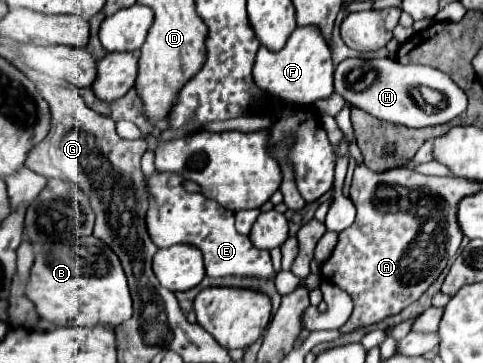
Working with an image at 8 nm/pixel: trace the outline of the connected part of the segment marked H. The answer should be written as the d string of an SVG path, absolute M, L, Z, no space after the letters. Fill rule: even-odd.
M347 58L335 68L335 92L345 98L355 108L369 112L375 118L381 118L391 124L407 126L407 128L425 128L425 126L439 126L447 124L457 118L467 108L465 92L447 76L431 66L421 64L399 64L393 58L379 58L379 60L361 60L361 58ZM369 68L375 72L375 80L369 82ZM415 86L429 86L441 92L447 100L447 108L435 114L427 114L421 110L415 100L409 96L409 90Z

